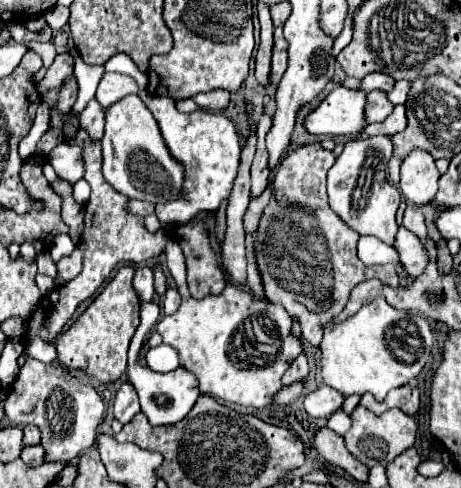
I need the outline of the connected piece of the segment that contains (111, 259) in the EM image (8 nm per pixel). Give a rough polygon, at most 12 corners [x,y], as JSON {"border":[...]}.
{"border":[[78,131],[92,193],[78,243],[84,267],[46,295],[28,337],[52,343],[118,263],[164,251],[102,175],[100,141]]}

